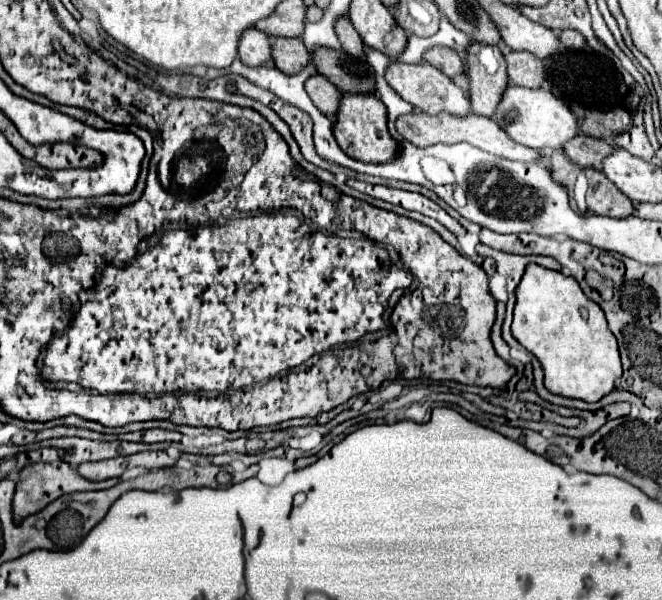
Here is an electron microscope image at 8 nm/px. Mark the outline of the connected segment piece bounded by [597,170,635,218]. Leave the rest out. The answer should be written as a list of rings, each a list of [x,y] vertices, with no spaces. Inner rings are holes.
[[[597,170],[597,204],[601,210],[613,210],[613,214],[603,214],[603,216],[609,216],[609,218],[627,218],[633,214],[633,202],[609,180],[601,180],[601,174]],[[601,198],[609,198],[609,200],[601,200]]]

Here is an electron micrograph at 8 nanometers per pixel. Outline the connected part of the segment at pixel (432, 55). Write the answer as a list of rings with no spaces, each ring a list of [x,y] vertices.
[[[433,46],[431,50],[427,50],[427,54],[423,54],[423,60],[431,66],[435,66],[437,70],[441,70],[443,74],[457,76],[465,72],[463,60],[459,58],[457,52],[453,52],[451,48],[443,48],[443,46]]]

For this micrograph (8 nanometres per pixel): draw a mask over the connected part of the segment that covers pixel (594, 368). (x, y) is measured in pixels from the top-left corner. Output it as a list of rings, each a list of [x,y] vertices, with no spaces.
[[[529,264],[517,286],[517,304],[511,326],[513,336],[537,356],[545,372],[545,388],[553,394],[597,402],[621,378],[617,340],[607,328],[603,310],[589,300],[575,278]]]

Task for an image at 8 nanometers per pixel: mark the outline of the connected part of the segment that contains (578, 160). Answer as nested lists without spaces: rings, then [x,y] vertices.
[[[577,134],[575,138],[571,138],[571,142],[567,142],[567,146],[563,146],[563,150],[571,162],[583,168],[599,168],[603,158],[611,154],[613,146],[599,138]]]

